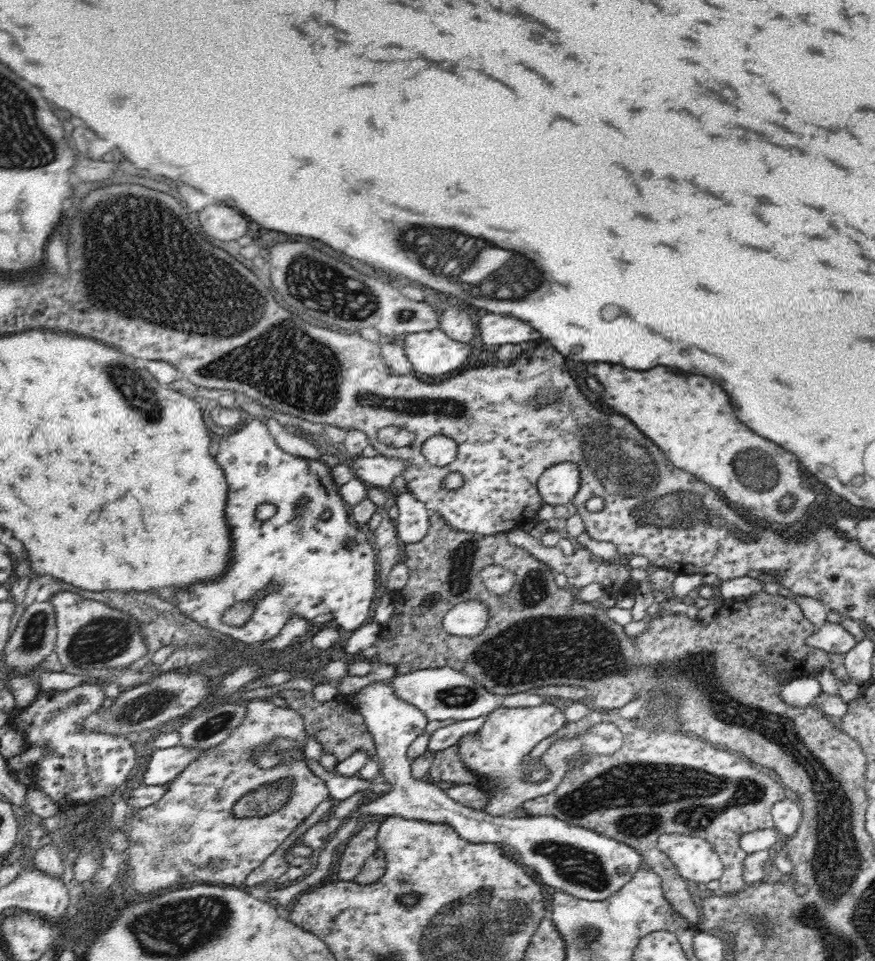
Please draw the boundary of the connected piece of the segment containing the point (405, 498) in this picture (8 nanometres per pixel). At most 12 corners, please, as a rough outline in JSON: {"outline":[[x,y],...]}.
{"outline":[[408,491],[398,492],[395,524],[403,546],[428,532],[430,511]]}

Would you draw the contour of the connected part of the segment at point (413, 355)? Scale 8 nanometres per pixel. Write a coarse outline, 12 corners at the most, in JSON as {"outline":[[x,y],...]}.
{"outline":[[442,329],[406,333],[413,373],[456,371],[472,352]]}

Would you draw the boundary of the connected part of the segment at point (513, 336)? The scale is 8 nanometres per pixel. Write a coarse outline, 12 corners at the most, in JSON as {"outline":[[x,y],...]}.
{"outline":[[486,314],[478,324],[486,346],[538,341],[541,334],[512,316]]}

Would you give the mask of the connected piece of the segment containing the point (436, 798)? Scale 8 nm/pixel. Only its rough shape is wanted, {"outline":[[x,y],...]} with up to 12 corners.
{"outline":[[390,681],[355,693],[389,789],[360,814],[510,844],[558,891],[606,901],[633,848],[550,815],[486,814],[412,777],[424,712]]}

